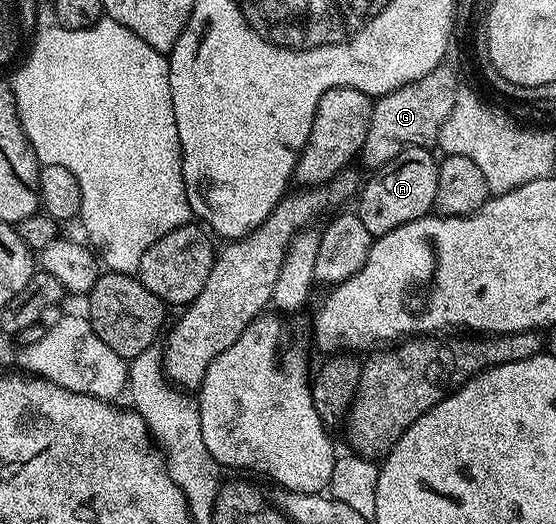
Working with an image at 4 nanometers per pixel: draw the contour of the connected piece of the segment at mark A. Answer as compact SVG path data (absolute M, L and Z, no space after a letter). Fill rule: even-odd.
M408 148L399 153L391 162L387 162L383 167L376 169L370 175L373 177L366 184L364 181L359 192L361 201L355 205L355 211L357 217L363 222L363 226L367 226L367 230L374 238L387 234L407 222L415 222L434 211L435 189L439 186L439 170L437 169L439 160L438 157L433 157L433 154L428 148Z

